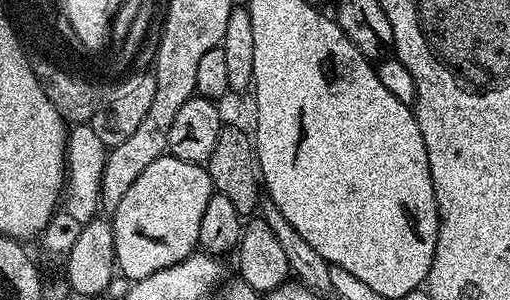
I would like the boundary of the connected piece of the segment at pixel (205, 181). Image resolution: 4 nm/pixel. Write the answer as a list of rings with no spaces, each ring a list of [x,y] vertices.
[[[172,155],[150,163],[111,213],[115,265],[120,276],[122,273],[129,283],[147,279],[147,275],[155,275],[155,271],[163,271],[191,256],[198,248],[203,210],[214,192],[211,175],[204,164]]]

